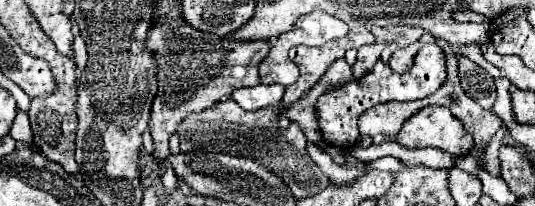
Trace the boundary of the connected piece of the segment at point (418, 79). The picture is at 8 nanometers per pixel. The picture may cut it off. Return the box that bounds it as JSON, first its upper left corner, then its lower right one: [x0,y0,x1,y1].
[316,44,446,150]

